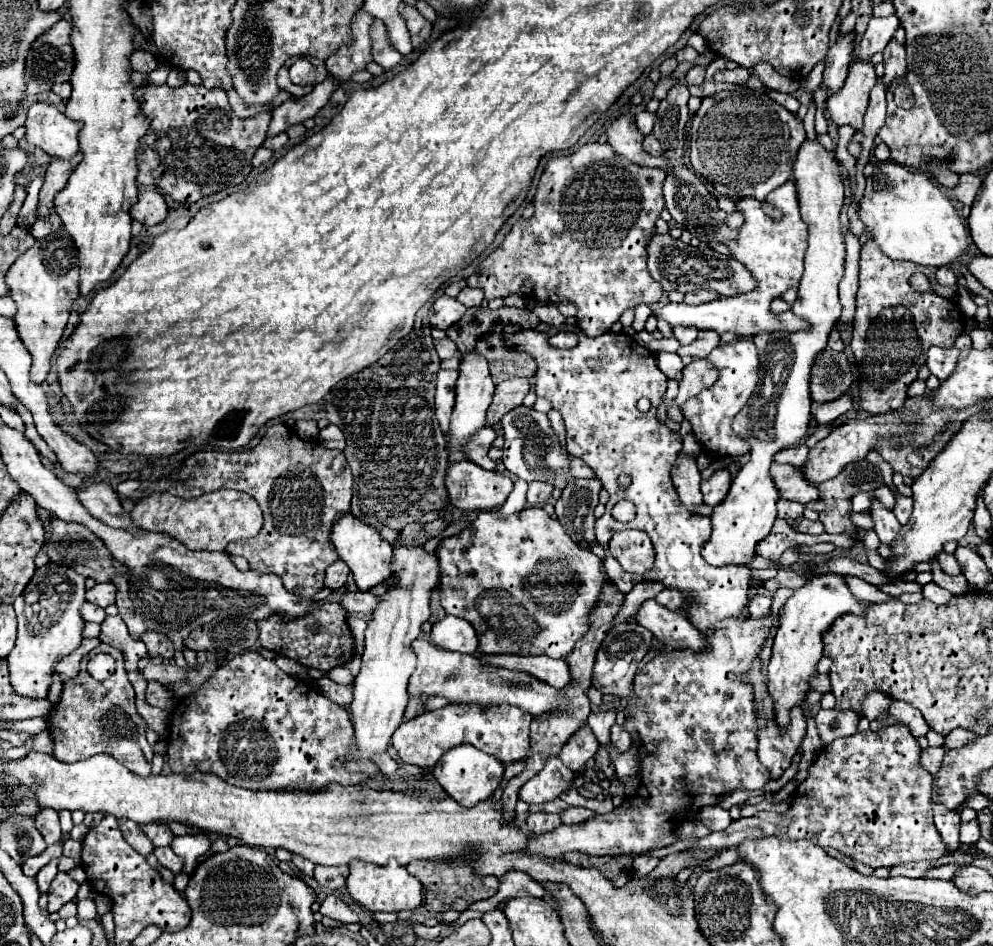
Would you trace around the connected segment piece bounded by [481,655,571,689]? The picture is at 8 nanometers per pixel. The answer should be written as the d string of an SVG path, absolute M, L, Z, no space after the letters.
M485 655L485 657L481 657L481 661L509 667L513 671L527 671L529 675L533 675L557 689L563 689L571 683L571 671L569 671L569 663L565 659L551 659L547 655L539 655L539 657L521 657L521 655L487 657Z

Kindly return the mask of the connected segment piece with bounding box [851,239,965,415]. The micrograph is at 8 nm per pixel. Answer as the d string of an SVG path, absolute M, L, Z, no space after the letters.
M867 239L863 243L851 339L851 351L859 363L859 411L883 415L901 409L907 399L909 385L917 379L921 365L925 365L929 347L953 347L955 339L965 331L965 317L959 303L945 299L935 291L915 291L909 285L909 277L913 273L925 273L933 287L937 285L933 267L893 261L883 255L875 239Z

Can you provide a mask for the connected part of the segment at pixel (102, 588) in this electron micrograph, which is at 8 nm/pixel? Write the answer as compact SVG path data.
M97 583L95 587L91 587L87 591L87 601L105 609L107 605L115 603L115 593L117 593L117 589L113 583Z

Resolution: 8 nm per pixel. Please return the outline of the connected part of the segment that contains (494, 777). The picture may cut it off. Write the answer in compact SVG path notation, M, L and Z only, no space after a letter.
M467 743L449 749L433 767L433 775L439 781L439 785L449 793L449 797L453 797L463 807L473 807L481 801L487 801L493 795L493 791L501 785L503 771L505 767L497 757L483 753L481 749Z

